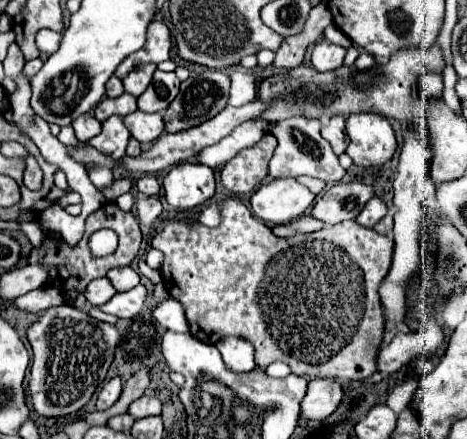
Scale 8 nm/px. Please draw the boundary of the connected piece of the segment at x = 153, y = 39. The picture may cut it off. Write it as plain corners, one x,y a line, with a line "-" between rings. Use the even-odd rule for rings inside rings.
152,20
150,26
148,26
148,32
146,32
146,44
130,54
118,68
116,68
116,76
118,78
124,78
132,68
140,66
140,64
148,64
148,62
164,62
170,58
170,48
172,48
172,42
170,42
170,30
164,22
160,20

